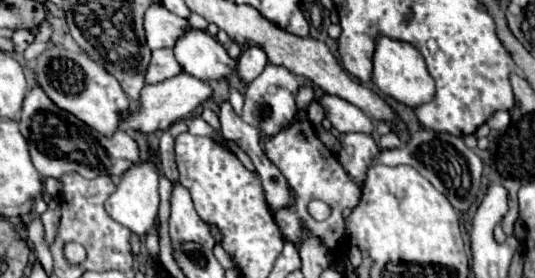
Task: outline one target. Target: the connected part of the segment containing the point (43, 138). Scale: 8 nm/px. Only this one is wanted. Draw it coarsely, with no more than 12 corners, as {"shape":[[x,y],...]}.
{"shape":[[38,85],[20,131],[44,179],[122,177],[142,163],[120,129],[110,139]]}

